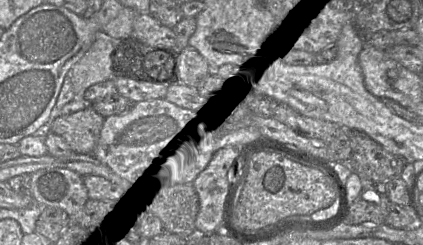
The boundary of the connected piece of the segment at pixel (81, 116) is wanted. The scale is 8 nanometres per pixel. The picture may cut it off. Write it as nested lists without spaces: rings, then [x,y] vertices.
[[[91,105],[69,115],[59,115],[49,123],[49,131],[62,137],[70,148],[81,154],[92,154],[103,126],[104,117]]]

